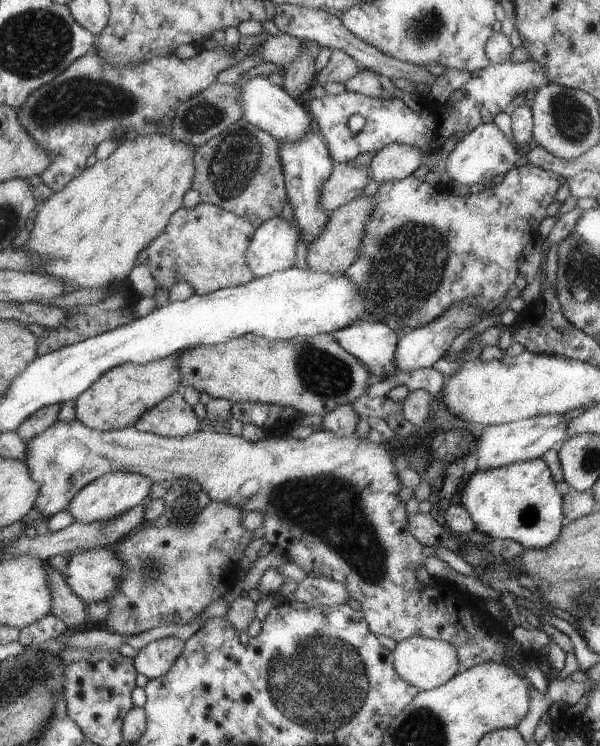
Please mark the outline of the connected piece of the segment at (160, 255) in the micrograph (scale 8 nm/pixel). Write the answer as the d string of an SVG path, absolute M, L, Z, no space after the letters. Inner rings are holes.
M199 203L189 210L182 207L173 214L164 232L140 253L136 264L146 265L155 280L156 288L169 290L174 283L185 281L192 286L194 295L205 295L218 289L249 283L255 278L255 274L248 268L247 257L244 256L254 234L255 228L246 219L217 206Z

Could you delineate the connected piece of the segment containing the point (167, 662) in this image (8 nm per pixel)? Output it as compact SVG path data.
M159 638L145 644L132 660L136 673L148 680L165 675L183 651L184 642L173 638Z

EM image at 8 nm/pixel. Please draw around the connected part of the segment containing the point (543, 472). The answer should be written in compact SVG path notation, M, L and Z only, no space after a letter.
M540 458L512 463L505 467L475 471L463 488L461 505L470 515L475 530L492 537L496 543L511 539L519 543L523 550L549 547L549 544L557 540L565 526L561 510L561 494L555 490L555 480L551 478L549 468Z

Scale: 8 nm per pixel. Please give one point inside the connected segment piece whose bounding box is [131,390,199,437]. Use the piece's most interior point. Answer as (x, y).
(171, 417)

